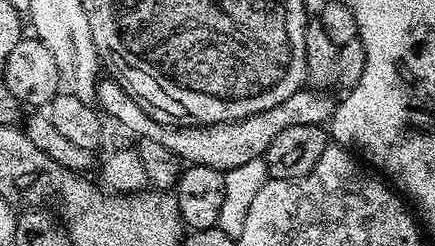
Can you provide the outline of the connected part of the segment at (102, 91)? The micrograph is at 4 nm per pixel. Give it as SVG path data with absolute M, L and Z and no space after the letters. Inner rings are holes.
M111 77L101 78L96 87L96 103L99 110L105 116L108 115L116 123L121 123L128 131L133 131L140 139L149 139L166 146L178 158L188 165L206 165L219 171L229 171L238 165L246 165L246 161L254 161L263 157L270 149L270 141L283 133L285 129L291 129L293 125L324 125L331 120L336 111L337 100L327 95L327 90L308 91L302 89L282 101L282 105L274 105L274 109L263 111L257 115L251 115L245 119L235 119L233 123L215 123L209 127L181 127L174 123L163 123L154 117L150 117L118 85ZM108 114L108 115L107 115Z

